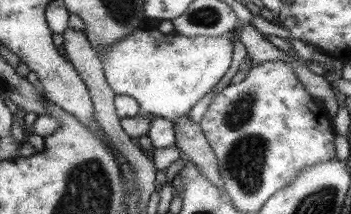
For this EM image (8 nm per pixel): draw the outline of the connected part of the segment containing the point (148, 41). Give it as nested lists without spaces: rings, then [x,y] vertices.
[[[156,28],[148,31],[137,29],[130,35],[118,39],[114,44],[102,48],[102,52],[96,51],[96,53],[102,63],[106,83],[114,95],[133,97],[141,113],[172,121],[178,116],[187,114],[192,106],[220,81],[232,61],[232,49],[236,41],[233,31],[221,37],[190,38],[176,34],[174,31],[163,35]]]

